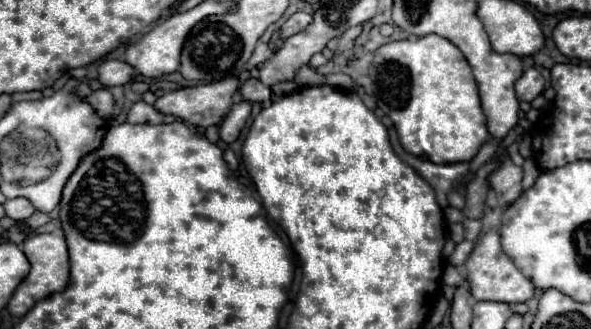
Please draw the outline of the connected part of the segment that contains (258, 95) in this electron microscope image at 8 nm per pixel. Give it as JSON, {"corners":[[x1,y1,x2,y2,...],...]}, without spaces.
{"corners":[[251,78,251,80,243,82,239,92,243,94,243,98,247,102,269,102,271,100,271,90,267,86,263,86,257,78]]}

